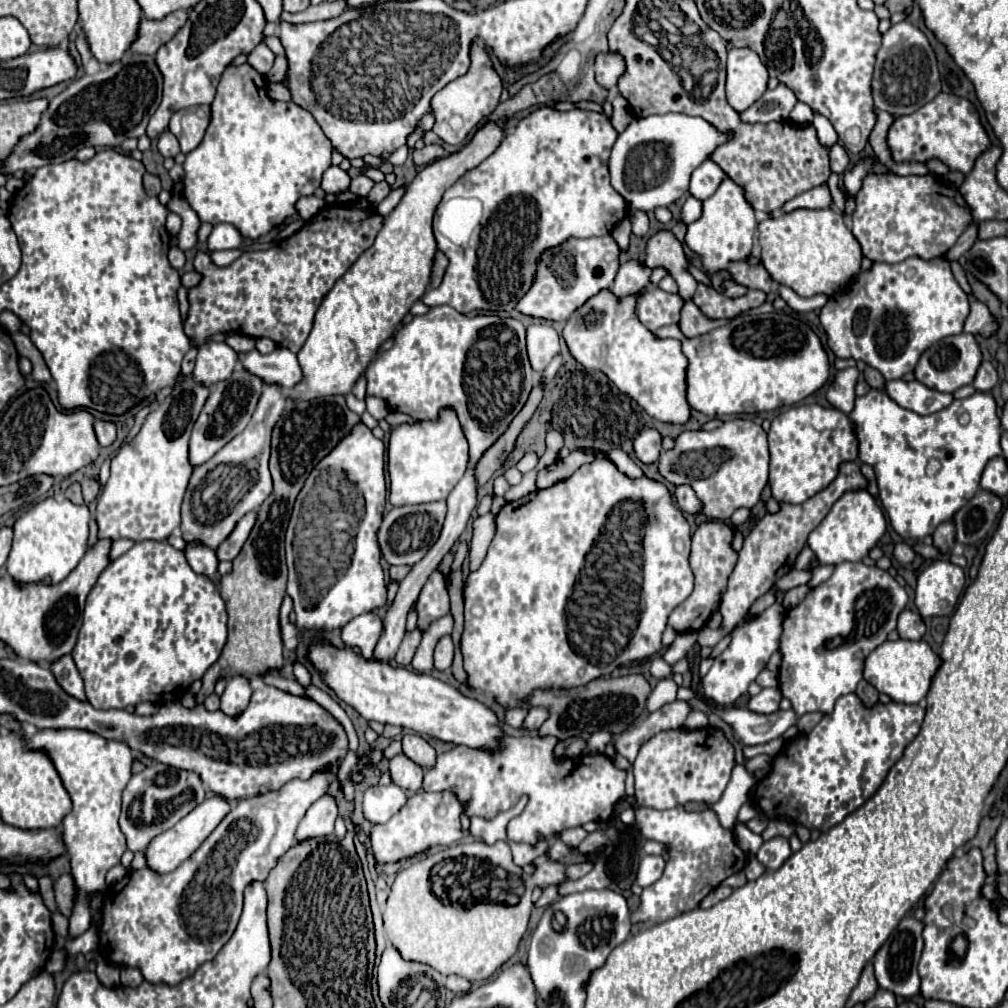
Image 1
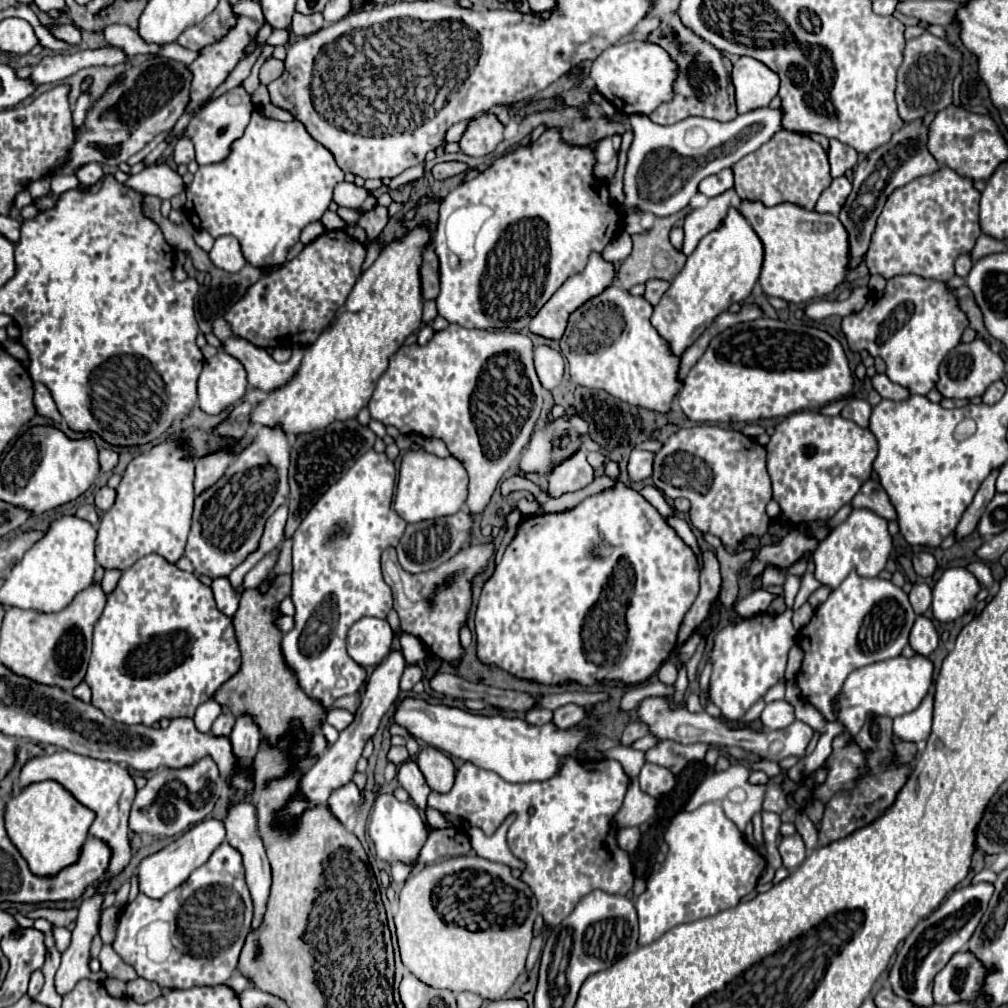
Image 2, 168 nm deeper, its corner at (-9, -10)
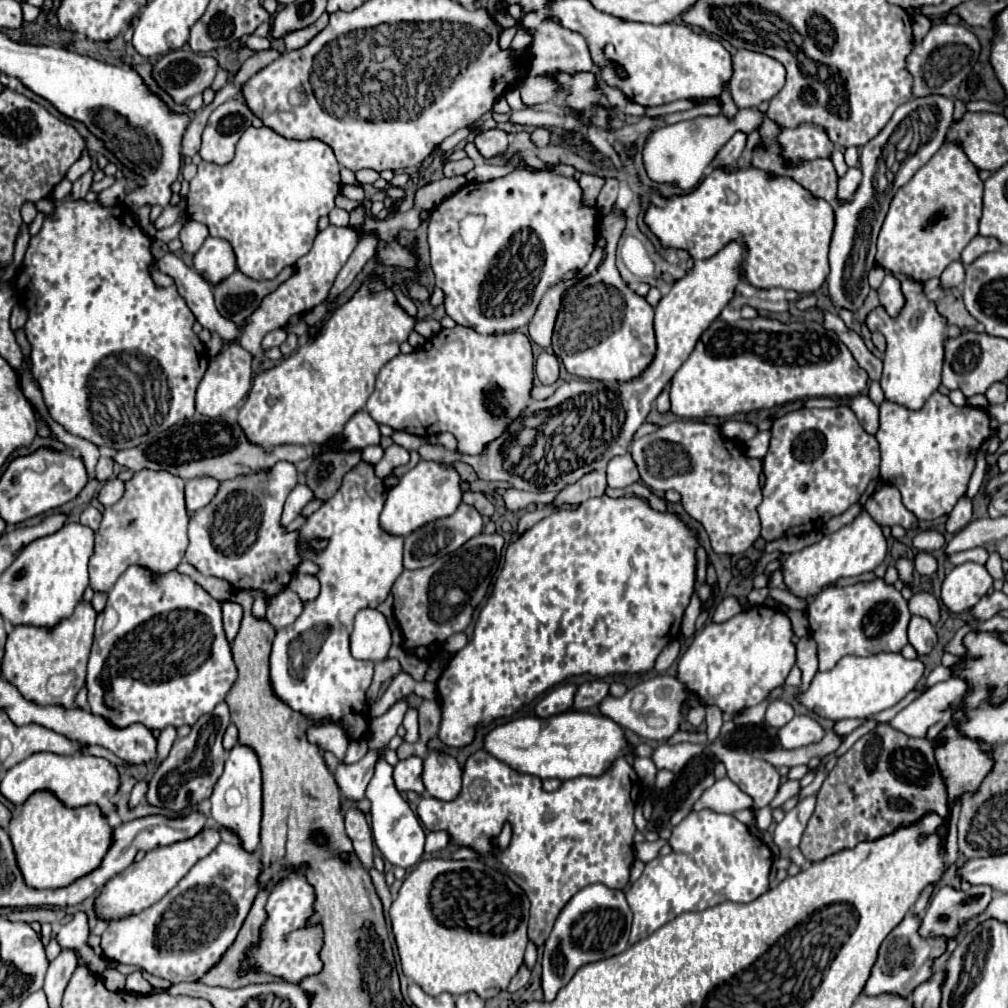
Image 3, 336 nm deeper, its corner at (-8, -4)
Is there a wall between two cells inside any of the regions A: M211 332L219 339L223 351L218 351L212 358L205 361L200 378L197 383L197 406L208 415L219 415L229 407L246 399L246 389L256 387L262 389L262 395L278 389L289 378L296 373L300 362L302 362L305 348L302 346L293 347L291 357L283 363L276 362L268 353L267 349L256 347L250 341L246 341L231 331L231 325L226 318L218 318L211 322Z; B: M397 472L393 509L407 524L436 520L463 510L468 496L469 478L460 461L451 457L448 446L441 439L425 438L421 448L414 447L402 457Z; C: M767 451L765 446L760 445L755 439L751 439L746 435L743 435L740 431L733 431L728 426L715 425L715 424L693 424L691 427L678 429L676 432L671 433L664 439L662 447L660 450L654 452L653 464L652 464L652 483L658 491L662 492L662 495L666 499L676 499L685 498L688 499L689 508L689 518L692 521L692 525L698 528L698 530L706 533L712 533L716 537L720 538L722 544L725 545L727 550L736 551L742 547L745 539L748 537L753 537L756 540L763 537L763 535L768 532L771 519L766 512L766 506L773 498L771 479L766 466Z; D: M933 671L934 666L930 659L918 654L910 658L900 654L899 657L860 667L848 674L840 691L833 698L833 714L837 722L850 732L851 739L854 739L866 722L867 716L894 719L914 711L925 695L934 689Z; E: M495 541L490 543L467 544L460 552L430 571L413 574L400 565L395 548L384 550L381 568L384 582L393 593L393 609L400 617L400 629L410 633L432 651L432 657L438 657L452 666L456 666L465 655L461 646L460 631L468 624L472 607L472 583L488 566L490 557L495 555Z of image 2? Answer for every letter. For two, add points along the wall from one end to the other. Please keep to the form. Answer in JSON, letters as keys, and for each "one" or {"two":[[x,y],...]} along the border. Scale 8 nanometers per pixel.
{"A":{"two":[[223,351],[231,354],[244,367],[249,386]]},"B":{"two":[[421,448],[437,456],[450,456]]},"C":"one","D":"one","E":"one"}

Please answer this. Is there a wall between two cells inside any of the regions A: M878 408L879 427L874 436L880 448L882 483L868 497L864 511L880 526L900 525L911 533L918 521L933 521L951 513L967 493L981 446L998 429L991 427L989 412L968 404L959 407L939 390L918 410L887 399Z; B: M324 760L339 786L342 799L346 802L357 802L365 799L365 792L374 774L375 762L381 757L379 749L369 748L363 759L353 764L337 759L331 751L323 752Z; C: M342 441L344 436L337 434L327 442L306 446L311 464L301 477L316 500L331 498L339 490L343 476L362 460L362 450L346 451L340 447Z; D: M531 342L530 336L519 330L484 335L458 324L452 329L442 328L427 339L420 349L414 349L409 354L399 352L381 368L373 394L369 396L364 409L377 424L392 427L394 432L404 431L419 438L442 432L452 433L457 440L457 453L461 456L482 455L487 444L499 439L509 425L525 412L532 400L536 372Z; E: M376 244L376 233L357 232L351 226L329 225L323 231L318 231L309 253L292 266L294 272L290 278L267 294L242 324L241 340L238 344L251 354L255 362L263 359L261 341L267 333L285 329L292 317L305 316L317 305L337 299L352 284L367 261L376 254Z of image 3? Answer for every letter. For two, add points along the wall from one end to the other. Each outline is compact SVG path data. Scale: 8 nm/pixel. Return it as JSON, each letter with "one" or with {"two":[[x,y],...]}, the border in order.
{"A":{"two":[[882,483],[891,484],[898,491],[902,504],[918,520]]},"B":"one","C":"one","D":"one","E":{"two":[[360,232],[356,245],[330,286],[326,298],[327,302]]}}

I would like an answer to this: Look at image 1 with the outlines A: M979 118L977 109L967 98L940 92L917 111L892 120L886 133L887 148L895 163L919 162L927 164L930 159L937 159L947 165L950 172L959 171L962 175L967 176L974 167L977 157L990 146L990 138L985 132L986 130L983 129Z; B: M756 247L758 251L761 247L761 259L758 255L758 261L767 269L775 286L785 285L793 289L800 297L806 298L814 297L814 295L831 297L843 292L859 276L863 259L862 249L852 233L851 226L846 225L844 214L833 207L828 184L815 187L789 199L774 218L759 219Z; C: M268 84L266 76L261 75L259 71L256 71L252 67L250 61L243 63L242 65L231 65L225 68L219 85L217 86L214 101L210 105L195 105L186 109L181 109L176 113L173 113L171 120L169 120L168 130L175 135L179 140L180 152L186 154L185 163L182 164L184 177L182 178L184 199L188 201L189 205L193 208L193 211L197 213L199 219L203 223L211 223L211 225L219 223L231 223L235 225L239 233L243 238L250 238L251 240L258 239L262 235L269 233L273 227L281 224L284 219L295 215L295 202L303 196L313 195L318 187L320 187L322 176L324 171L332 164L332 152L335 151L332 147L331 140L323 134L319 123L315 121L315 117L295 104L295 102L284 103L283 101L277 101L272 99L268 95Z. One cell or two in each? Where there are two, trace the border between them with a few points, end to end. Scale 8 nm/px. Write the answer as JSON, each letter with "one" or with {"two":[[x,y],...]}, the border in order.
{"A":"one","B":{"two":[[832,207],[827,206],[815,209],[797,208],[789,212],[779,213]]},"C":{"two":[[210,105],[210,119],[202,138],[195,148],[185,153]]}}

